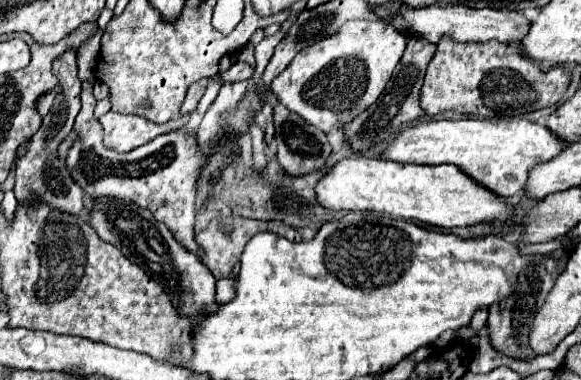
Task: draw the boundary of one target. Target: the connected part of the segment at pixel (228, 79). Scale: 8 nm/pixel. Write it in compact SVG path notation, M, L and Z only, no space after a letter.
M235 62L227 72L217 72L217 78L221 78L223 84L233 84L241 80L249 80L253 74L253 68L247 62Z

